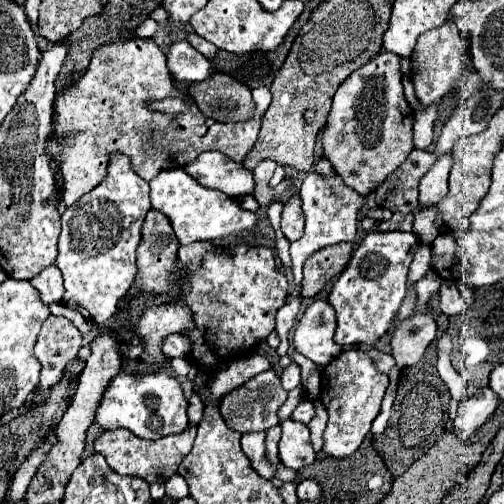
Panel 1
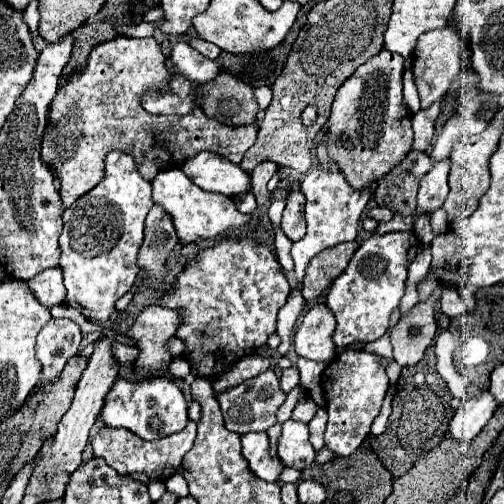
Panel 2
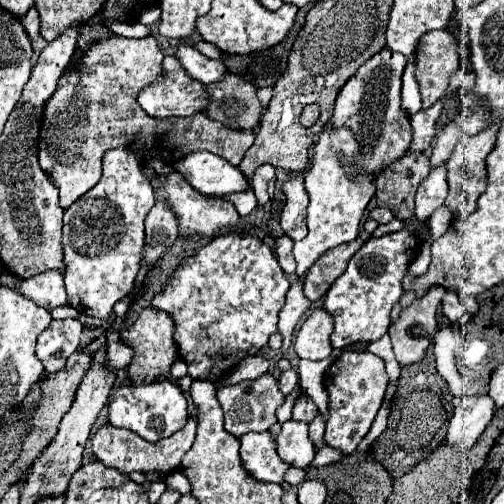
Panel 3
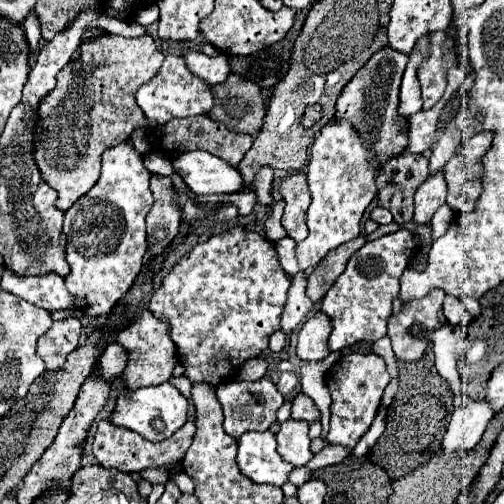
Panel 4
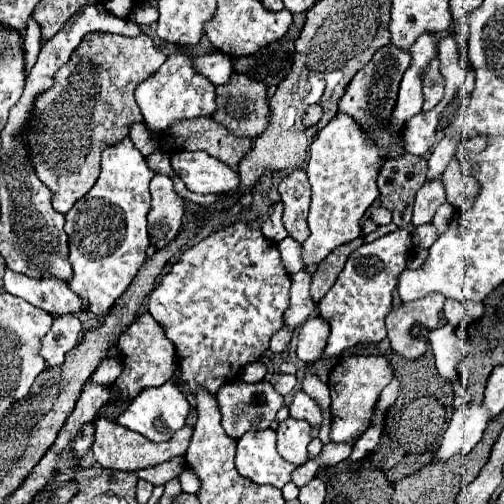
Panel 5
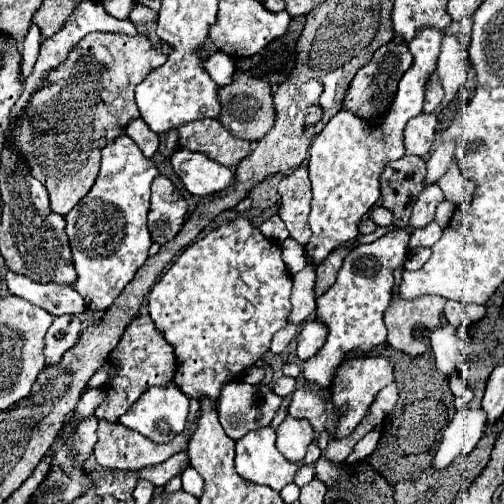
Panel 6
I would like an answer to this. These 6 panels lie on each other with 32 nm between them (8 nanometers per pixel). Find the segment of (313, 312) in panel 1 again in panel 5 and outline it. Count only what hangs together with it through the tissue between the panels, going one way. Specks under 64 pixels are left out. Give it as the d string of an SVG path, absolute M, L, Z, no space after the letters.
M322 316L308 318L298 334L298 358L302 362L316 362L324 356L326 340L330 334L330 326Z

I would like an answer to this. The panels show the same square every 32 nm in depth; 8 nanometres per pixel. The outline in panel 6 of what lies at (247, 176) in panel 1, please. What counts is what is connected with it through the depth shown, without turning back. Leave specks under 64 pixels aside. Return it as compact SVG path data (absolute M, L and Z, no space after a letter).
M184 148L176 150L170 156L170 164L190 194L208 196L228 190L236 184L234 172L230 168L222 166L216 160L210 160L202 152L192 152Z

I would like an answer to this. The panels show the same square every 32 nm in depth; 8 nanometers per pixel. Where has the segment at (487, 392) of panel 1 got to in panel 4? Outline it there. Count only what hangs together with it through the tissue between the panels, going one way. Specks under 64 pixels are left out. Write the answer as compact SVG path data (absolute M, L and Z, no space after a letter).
M470 398L462 408L454 410L454 416L450 420L450 426L446 430L446 436L442 440L442 450L444 452L456 452L456 450L470 450L474 448L490 418L494 416L488 400L474 400Z

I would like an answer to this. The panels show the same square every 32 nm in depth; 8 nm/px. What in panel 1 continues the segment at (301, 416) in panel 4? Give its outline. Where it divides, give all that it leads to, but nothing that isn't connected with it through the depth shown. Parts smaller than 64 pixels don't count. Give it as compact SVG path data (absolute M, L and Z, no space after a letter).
M302 400L296 410L292 412L292 420L298 420L302 424L308 424L314 418L314 406L310 400Z

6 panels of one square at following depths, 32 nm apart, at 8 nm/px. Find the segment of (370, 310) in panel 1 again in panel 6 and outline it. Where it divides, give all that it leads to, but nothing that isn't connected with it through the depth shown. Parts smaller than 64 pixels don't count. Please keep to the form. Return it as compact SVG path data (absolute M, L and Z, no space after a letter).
M396 228L384 234L382 238L374 240L372 244L360 244L348 254L334 286L316 300L316 318L322 320L330 332L316 356L304 362L303 375L306 380L329 387L337 368L352 350L368 352L374 346L384 344L384 312L390 306L392 292L396 286L394 270L404 266L409 240L408 230Z

